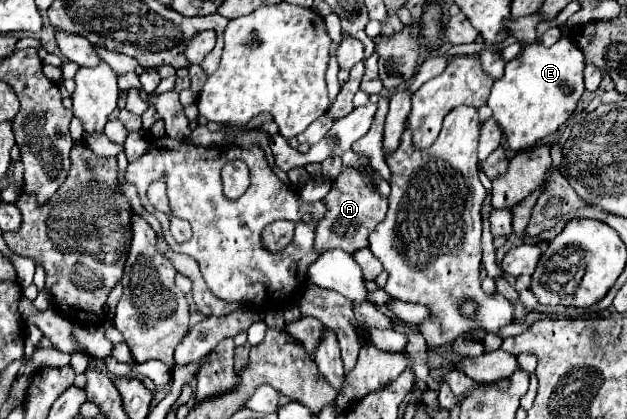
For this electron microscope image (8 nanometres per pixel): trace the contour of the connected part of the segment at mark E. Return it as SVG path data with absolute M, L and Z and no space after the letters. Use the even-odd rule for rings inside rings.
M562 38L550 48L546 48L544 44L526 46L520 58L506 64L504 74L492 86L488 106L492 108L492 112L494 112L492 116L498 120L500 128L506 136L506 142L512 150L520 152L520 150L532 148L538 140L556 132L570 118L570 114L576 110L580 96L584 94L582 72L584 72L584 54L578 46L574 46L574 42L570 38Z

